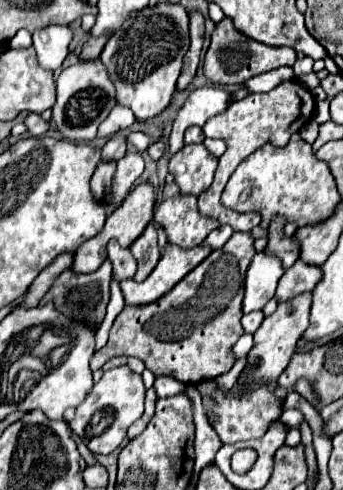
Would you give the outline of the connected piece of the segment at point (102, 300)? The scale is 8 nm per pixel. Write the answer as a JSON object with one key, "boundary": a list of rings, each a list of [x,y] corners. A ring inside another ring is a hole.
{"boundary":[[[105,261],[97,271],[93,273],[73,273],[71,269],[65,269],[55,283],[51,285],[51,289],[45,293],[45,297],[41,299],[41,305],[53,301],[55,309],[79,323],[85,323],[87,327],[97,329],[105,317],[105,309],[109,303],[109,283],[111,283],[111,261]]]}

